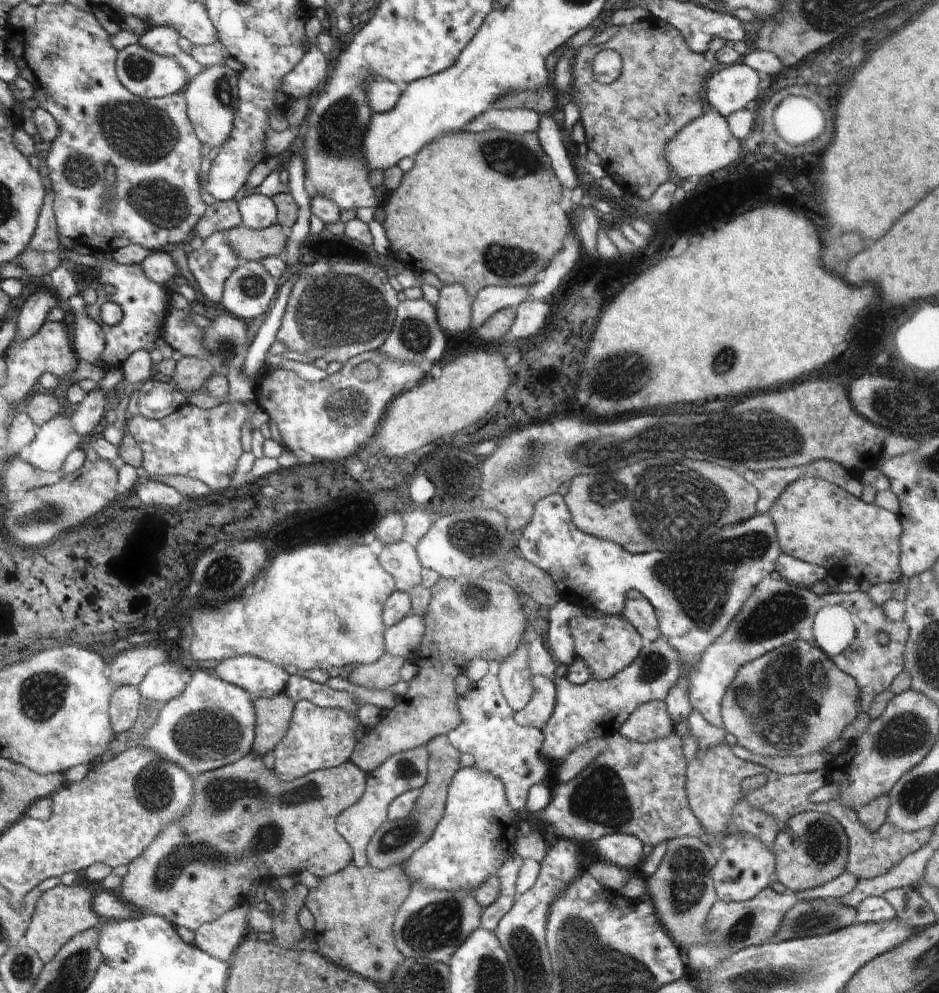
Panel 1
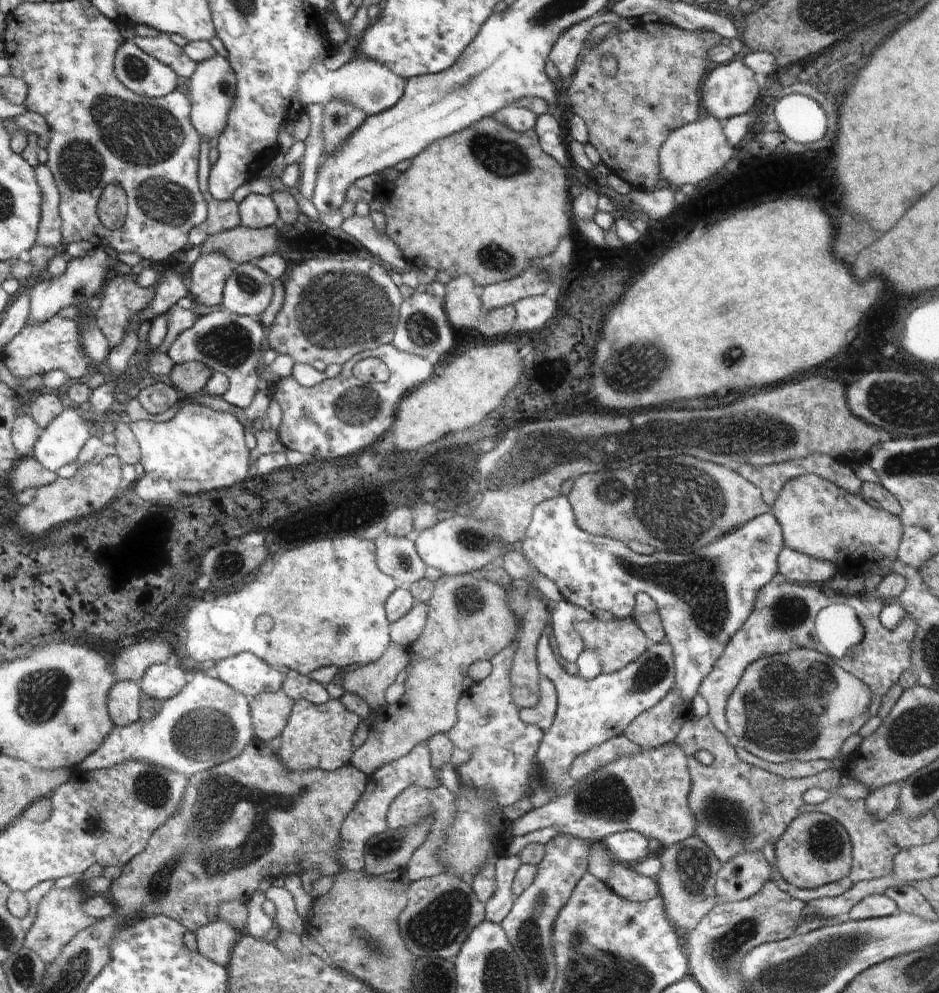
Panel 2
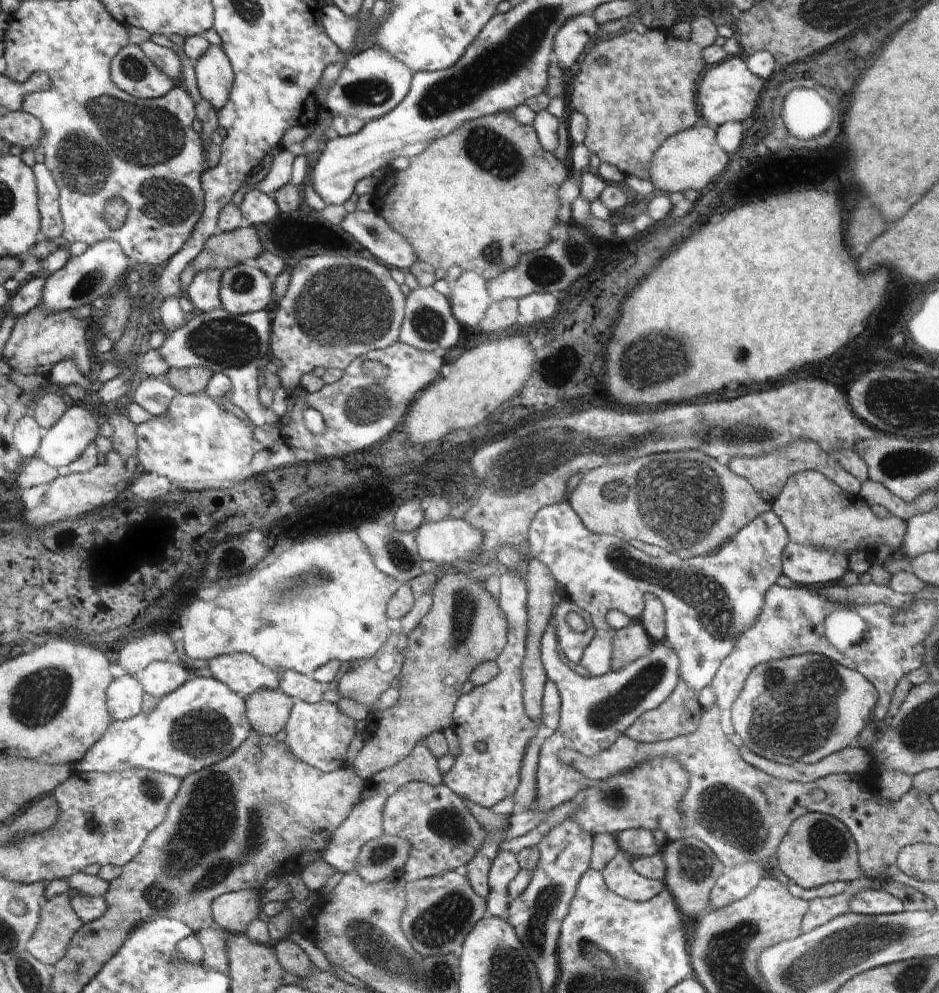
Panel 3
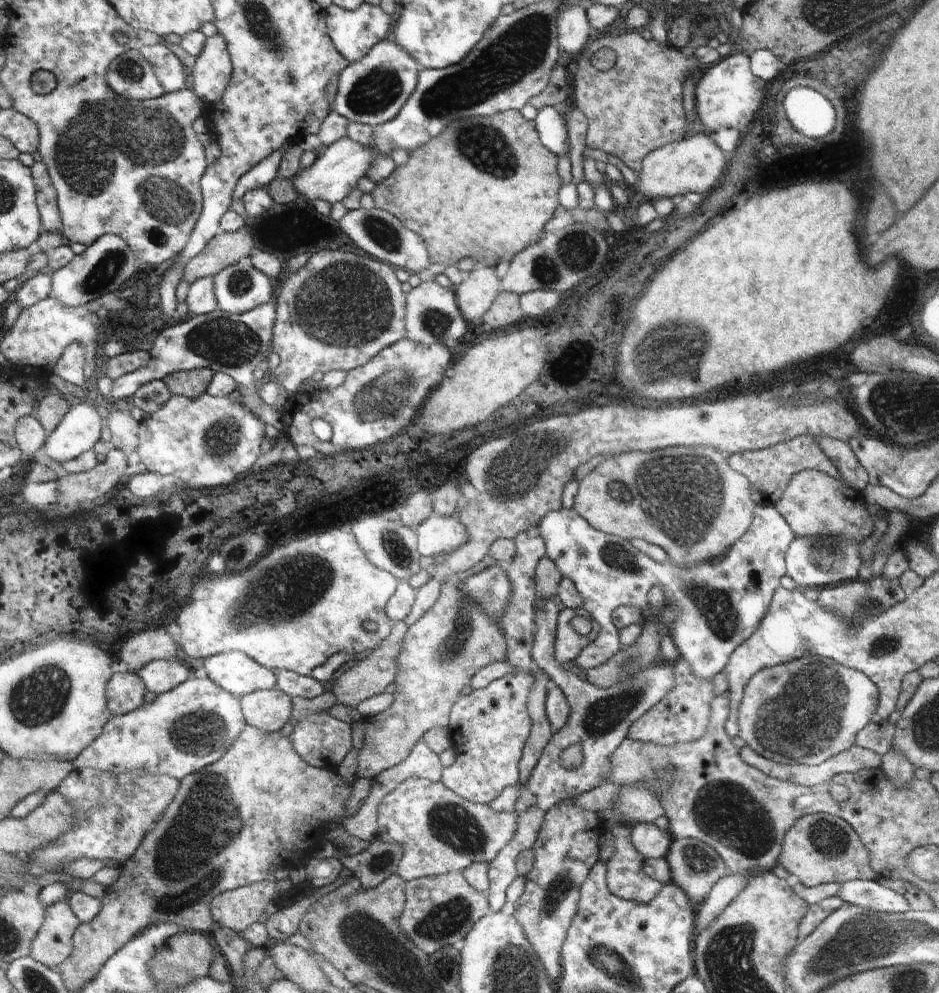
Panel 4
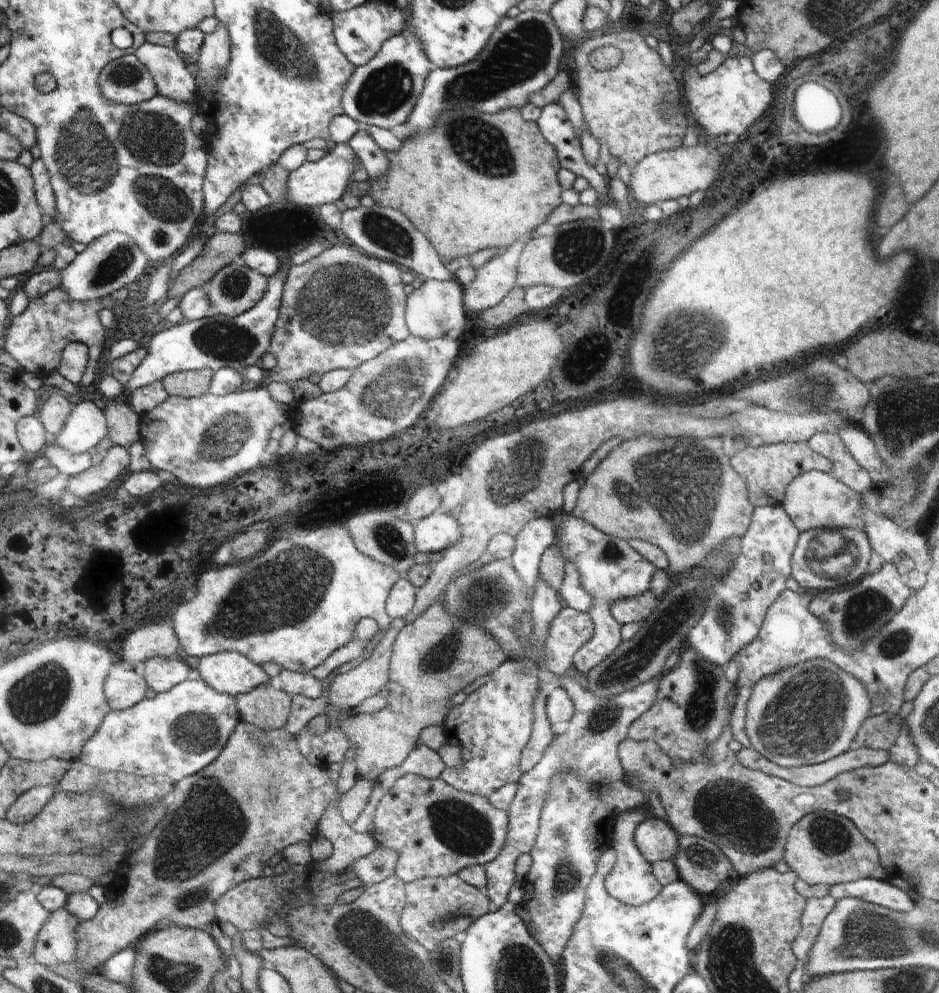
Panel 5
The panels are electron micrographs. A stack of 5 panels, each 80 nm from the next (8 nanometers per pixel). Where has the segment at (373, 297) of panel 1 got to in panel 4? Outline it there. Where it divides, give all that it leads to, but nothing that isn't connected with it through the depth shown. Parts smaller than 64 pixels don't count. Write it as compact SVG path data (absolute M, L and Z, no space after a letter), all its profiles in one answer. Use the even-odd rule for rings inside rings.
M329 249L312 254L302 267L283 274L282 288L278 290L276 299L277 315L272 337L272 350L280 357L280 363L272 371L288 395L299 392L298 388L314 372L351 371L366 364L383 348L406 338L405 293L395 270L372 257Z

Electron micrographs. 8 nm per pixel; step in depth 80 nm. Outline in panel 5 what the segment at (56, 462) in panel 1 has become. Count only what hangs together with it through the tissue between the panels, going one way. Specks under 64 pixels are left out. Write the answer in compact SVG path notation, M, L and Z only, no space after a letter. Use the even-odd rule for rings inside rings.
M92 401L73 405L63 429L53 441L74 454L86 453L107 436L107 420L103 410Z

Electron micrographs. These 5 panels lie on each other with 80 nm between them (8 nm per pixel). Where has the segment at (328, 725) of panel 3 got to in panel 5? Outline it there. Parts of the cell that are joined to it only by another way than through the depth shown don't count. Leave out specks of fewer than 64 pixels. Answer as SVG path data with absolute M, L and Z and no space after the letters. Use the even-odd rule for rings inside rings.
M330 720L328 731L325 734L320 736L312 736L307 732L307 726L302 729L295 736L297 743L299 744L299 748L304 755L304 758L310 764L318 768L327 769L331 764L342 763L345 758L344 754L346 754L347 748L350 748L351 742L347 740L346 735L341 731L339 725L336 720Z

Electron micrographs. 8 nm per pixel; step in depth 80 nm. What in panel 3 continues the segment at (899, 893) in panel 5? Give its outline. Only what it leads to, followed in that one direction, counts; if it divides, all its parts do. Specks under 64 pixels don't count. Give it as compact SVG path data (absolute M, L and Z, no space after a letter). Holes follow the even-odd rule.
M860 889L849 898L849 910L863 915L881 915L904 911L902 901L884 889Z

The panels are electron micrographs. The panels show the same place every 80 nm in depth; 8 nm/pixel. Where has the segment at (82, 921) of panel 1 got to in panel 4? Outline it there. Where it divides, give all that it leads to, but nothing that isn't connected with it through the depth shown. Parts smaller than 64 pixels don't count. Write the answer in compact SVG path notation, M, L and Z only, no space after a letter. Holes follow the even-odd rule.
M67 900L48 907L29 955L43 965L56 968L74 950L74 934L79 924L79 917L72 912Z

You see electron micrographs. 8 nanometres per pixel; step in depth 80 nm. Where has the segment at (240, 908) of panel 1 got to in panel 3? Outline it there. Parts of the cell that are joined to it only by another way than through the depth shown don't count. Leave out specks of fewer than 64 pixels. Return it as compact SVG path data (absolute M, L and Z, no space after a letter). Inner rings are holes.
M218 927L196 933L205 950L203 964L213 971L228 975L229 960L225 951L226 932Z

